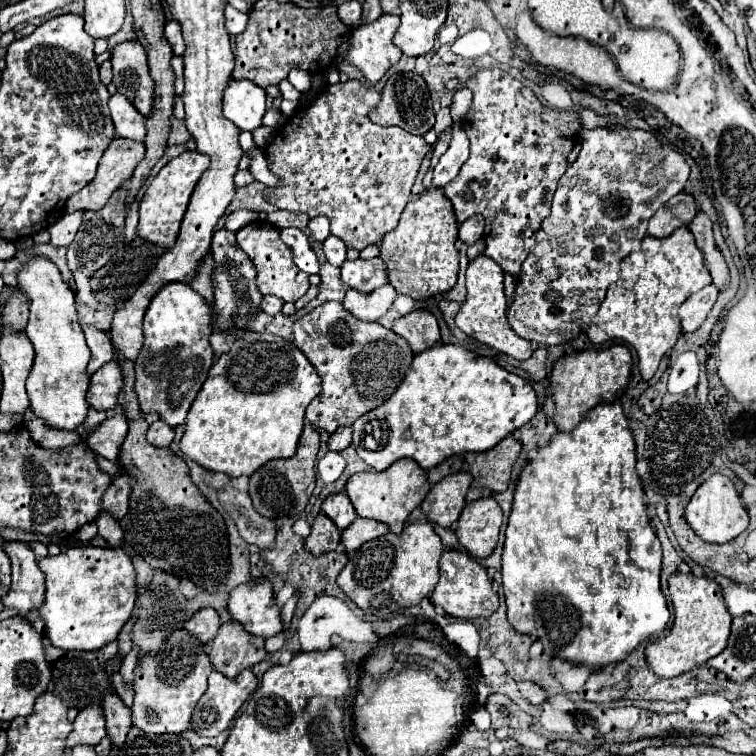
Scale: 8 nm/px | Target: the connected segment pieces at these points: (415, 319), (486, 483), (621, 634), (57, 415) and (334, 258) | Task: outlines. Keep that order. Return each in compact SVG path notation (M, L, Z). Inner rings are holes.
M418 309L408 315L402 315L394 321L392 331L408 341L414 353L420 353L436 343L440 343L440 329L436 317L430 311Z
M512 435L502 439L496 447L484 453L466 453L464 459L470 465L470 473L474 477L472 487L490 489L494 493L506 491L510 481L510 471L514 461L518 459L522 445Z
M620 399L612 403L600 403L594 409L590 409L586 417L572 431L568 433L558 431L544 447L538 447L538 455L522 469L518 477L512 513L506 527L504 551L502 551L502 583L504 583L506 605L508 605L508 621L516 631L542 641L544 653L592 669L602 669L606 665L626 659L626 655L634 647L638 647L642 639L652 639L654 635L666 629L670 611L664 593L660 591L660 565L662 565L662 547L646 515L646 501L644 501L640 477L636 473L636 447L634 447L632 431L628 427L628 417L624 415Z
M34 257L26 267L20 269L18 289L28 293L28 297L32 299L30 319L28 319L28 325L26 325L26 335L30 337L30 341L32 341L32 345L36 349L34 365L30 369L28 383L26 383L28 397L30 397L30 407L52 429L70 429L70 431L74 431L78 425L82 425L82 421L88 415L86 391L88 391L88 381L90 381L88 373L86 373L86 365L90 361L90 349L86 345L82 327L78 325L76 305L74 305L74 291L62 281L62 275L60 275L58 267L46 257Z
M330 235L324 241L324 255L334 267L340 267L346 261L346 245L344 245L344 241L334 237L334 235Z

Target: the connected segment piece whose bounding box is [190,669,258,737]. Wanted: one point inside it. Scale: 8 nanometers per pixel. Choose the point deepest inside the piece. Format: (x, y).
(218, 706)

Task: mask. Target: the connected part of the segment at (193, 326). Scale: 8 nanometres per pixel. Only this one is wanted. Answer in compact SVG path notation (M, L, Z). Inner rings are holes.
M170 283L160 289L158 295L154 295L146 317L144 317L144 345L140 349L140 355L136 359L136 385L134 391L140 399L142 413L158 413L162 421L170 423L172 427L182 425L188 409L200 391L202 383L208 377L208 371L214 363L214 351L208 343L208 337L212 333L212 309L200 295L186 283Z

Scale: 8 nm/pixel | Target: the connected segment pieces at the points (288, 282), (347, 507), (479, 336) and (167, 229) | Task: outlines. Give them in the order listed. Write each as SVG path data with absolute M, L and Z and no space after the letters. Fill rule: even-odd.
M254 221L236 231L236 241L256 267L256 285L262 295L276 295L284 301L298 301L310 287L308 273L300 271L292 261L292 249L280 239L280 229L268 221Z
M336 493L336 495L328 495L326 501L322 503L322 513L328 515L336 527L342 531L344 527L348 527L358 515L354 511L354 505L350 503L348 495L344 493Z
M486 255L476 257L466 269L466 289L468 295L456 315L456 327L480 343L486 343L518 361L526 361L532 355L532 343L516 335L516 331L506 319L504 271L500 271L500 265L494 259L488 259Z
M184 151L182 155L168 161L158 175L152 179L150 187L146 189L142 201L140 201L140 223L138 223L138 235L154 245L160 245L164 249L170 249L178 237L178 229L182 223L182 217L186 213L190 195L202 177L202 173L208 169L210 159L196 151Z

